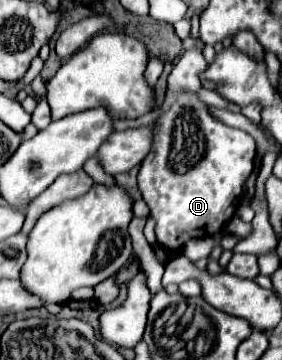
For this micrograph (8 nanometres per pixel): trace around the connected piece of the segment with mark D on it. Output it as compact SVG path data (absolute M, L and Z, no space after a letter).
M184 92L178 102L156 122L156 142L152 154L142 162L138 172L138 188L142 192L144 202L150 208L152 218L156 220L156 242L170 252L172 256L182 252L182 246L190 238L206 238L214 236L222 230L222 226L234 216L242 196L244 184L254 170L256 160L256 142L244 130L226 126L214 120L208 114L206 104L190 92Z

